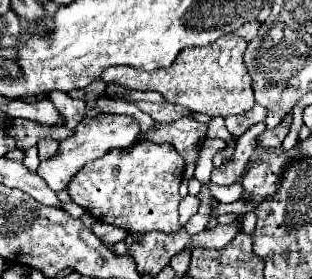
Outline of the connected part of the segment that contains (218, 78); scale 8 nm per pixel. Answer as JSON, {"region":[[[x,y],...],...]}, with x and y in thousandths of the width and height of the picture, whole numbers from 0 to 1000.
{"region":[[[737,118],[692,140],[692,154],[667,168],[583,176],[583,197],[571,197],[571,211],[545,240],[506,247],[506,254],[462,254],[462,247],[385,233],[385,240],[353,240],[321,283],[333,297],[372,297],[417,319],[506,326],[532,362],[590,376],[609,398],[647,405],[667,419],[769,412],[801,398],[821,369],[814,326],[808,326],[808,276],[782,226],[788,168],[795,154],[776,133]]]}

